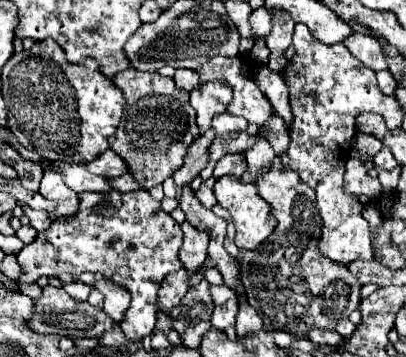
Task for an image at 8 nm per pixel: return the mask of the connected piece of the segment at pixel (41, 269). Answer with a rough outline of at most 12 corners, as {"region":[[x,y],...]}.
{"region":[[147,190],[79,194],[17,254],[17,284],[101,272],[129,290],[119,326],[155,330],[181,224]]}

